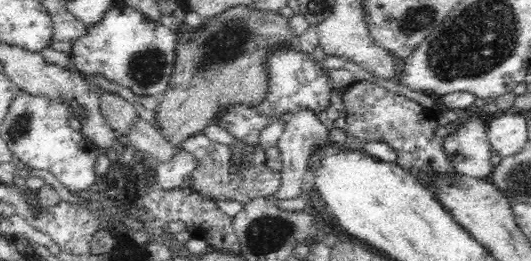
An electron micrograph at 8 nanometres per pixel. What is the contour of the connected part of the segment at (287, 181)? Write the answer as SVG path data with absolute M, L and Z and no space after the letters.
M308 108L297 110L296 113L286 119L284 131L276 143L276 147L280 149L279 159L283 164L281 169L282 185L272 196L273 199L294 199L300 195L304 190L302 189L302 183L304 183L302 179L304 173L308 171L306 161L310 159L312 151L314 151L320 143L324 143L324 141L328 139L329 130L329 125L322 121L314 110Z

